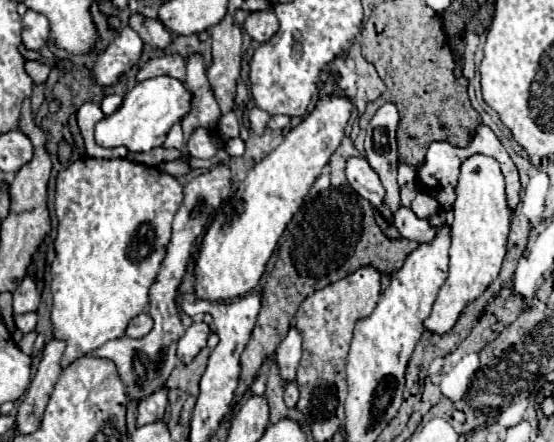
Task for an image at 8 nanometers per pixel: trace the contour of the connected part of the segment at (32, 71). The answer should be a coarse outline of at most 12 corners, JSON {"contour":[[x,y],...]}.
{"contour":[[27,61],[25,71],[35,83],[45,83],[49,65]]}

